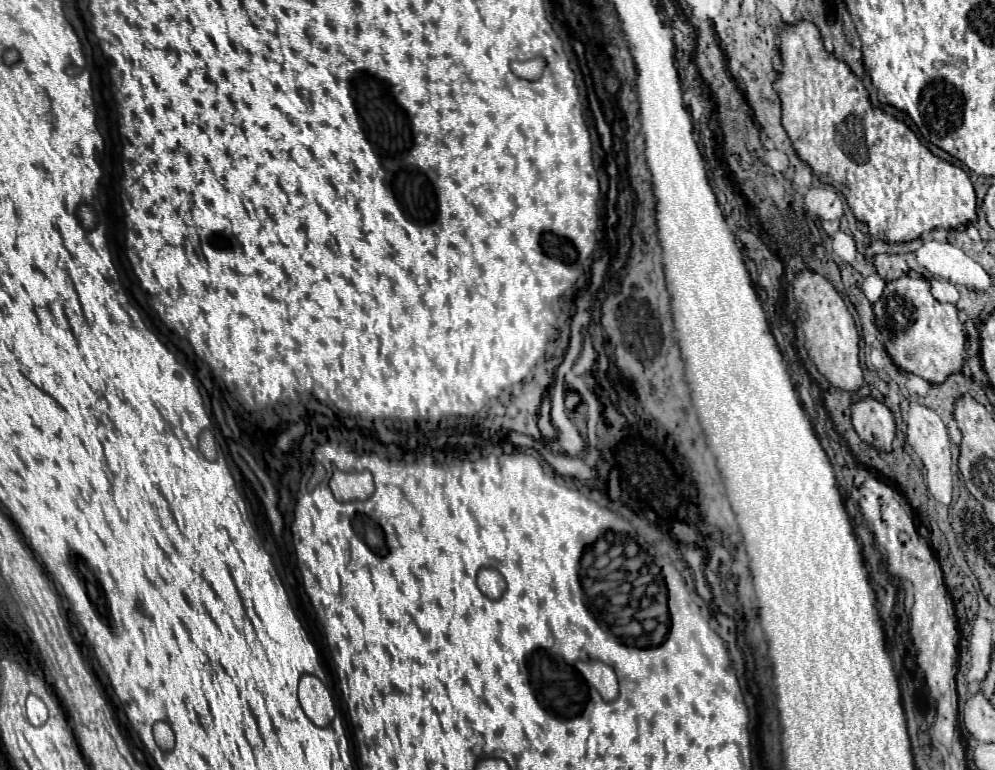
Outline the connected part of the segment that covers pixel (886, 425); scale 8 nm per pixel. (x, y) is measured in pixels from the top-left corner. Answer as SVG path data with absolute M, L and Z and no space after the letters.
M862 399L852 405L852 425L862 441L878 449L880 453L892 451L896 437L896 421L892 411L874 399Z

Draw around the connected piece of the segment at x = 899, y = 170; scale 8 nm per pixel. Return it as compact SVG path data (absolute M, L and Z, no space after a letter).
M800 21L798 25L786 25L780 39L784 71L774 89L782 99L782 125L798 157L810 165L822 183L841 191L854 217L868 225L872 237L888 243L906 243L932 229L950 231L978 221L976 193L970 177L960 167L934 157L902 121L874 109L868 91L850 67L824 51L822 35L814 23Z

